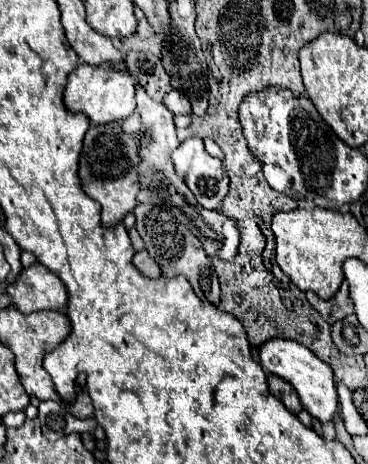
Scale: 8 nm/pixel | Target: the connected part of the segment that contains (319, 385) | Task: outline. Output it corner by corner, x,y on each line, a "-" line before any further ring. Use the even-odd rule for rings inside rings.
272,339
272,341
264,343
264,347
260,347
260,363
270,373
288,381
294,387
294,391
298,393
302,407
318,421
326,423
338,415
338,393
334,387
334,373
328,367
328,363
318,359
310,349
306,349
304,345
300,345
296,341

